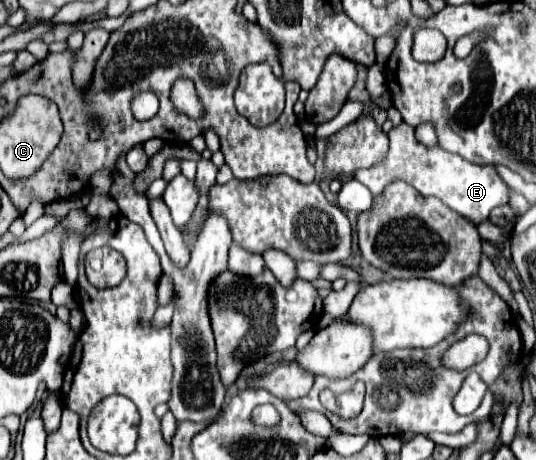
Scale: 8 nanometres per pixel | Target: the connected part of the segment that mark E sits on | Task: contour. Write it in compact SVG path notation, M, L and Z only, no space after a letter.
M404 122L400 126L396 126L394 130L390 130L388 138L390 138L390 150L388 150L386 162L382 166L374 166L370 170L356 170L356 174L354 174L354 178L360 184L364 184L372 194L380 194L388 182L400 178L400 180L406 180L408 184L412 184L420 194L440 198L448 208L452 208L454 212L458 212L464 218L470 218L474 224L488 220L488 214L492 208L508 204L508 200L510 200L508 186L498 176L494 166L472 164L456 154L446 154L444 150L440 150L440 146L434 146L428 150L416 140L414 128Z

